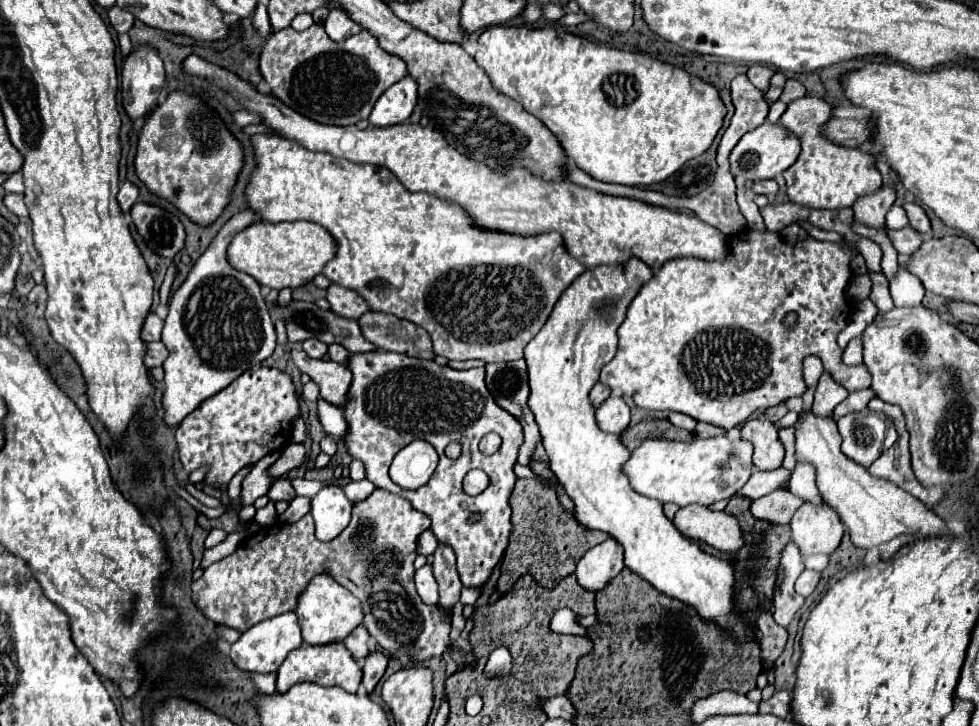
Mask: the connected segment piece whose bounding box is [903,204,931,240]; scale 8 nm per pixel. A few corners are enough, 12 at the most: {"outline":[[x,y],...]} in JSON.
{"outline":[[903,204],[909,226],[931,238],[931,224],[925,210],[917,204]]}

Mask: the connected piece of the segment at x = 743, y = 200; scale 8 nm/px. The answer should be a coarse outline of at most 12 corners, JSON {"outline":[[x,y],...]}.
{"outline":[[743,186],[737,188],[737,202],[753,230],[767,232],[759,206]]}

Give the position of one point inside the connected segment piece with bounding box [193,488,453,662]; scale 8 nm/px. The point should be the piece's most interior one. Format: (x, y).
(373, 557)

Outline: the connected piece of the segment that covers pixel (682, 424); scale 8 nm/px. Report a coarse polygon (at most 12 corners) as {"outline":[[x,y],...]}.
{"outline":[[669,414],[669,422],[693,432],[697,426],[695,418],[677,414]]}

